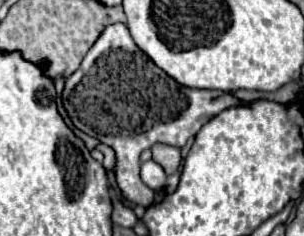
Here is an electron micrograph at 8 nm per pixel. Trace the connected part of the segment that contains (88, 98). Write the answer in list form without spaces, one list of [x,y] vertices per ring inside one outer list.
[[[113,23],[103,29],[95,45],[85,55],[81,67],[67,79],[63,89],[63,105],[73,121],[73,125],[101,143],[109,145],[117,153],[117,185],[131,203],[135,205],[151,205],[153,203],[153,189],[149,189],[141,177],[139,177],[139,155],[143,149],[153,147],[155,143],[167,143],[173,147],[183,147],[191,137],[197,135],[197,131],[215,115],[219,115],[223,109],[245,105],[245,101],[237,99],[231,93],[225,91],[209,91],[209,89],[189,89],[179,85],[175,79],[171,79],[165,71],[161,71],[131,39],[129,29],[123,23]]]

